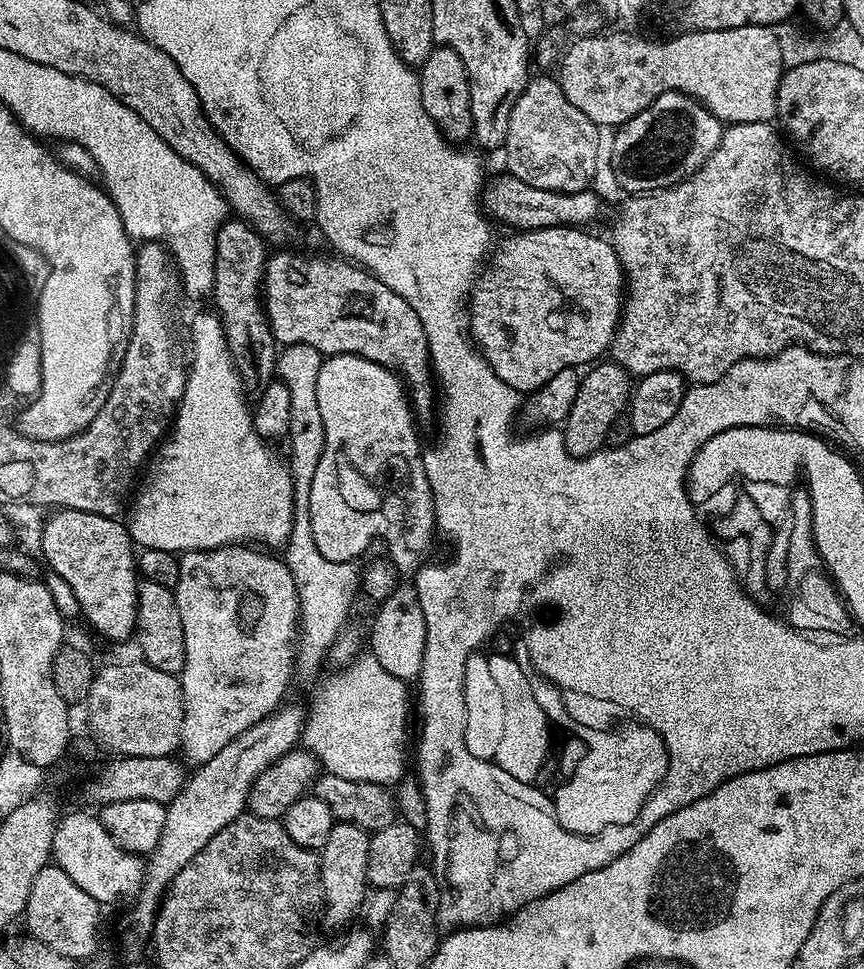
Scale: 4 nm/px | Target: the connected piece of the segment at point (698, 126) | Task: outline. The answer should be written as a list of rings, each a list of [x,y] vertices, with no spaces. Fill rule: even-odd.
[[[667,92],[615,129],[612,172],[628,194],[669,188],[693,176],[704,165],[706,158],[714,154],[724,130],[725,125],[709,108],[680,92]]]

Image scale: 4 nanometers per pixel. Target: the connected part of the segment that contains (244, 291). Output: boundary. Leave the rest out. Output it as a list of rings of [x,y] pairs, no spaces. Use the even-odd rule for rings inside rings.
[[[225,219],[214,233],[216,269],[211,299],[216,299],[214,311],[220,317],[228,349],[245,385],[268,382],[276,370],[278,345],[268,328],[265,309],[262,307],[261,284],[266,263],[265,241],[251,224],[239,219]]]

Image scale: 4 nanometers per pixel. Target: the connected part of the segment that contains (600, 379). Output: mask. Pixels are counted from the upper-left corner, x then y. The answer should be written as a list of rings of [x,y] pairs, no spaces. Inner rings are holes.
[[[615,362],[604,363],[593,363],[581,375],[578,398],[574,398],[574,406],[570,406],[570,414],[562,421],[562,435],[566,450],[577,458],[593,456],[595,452],[601,451],[607,445],[610,426],[616,421],[617,416],[625,415],[630,403],[628,372]]]

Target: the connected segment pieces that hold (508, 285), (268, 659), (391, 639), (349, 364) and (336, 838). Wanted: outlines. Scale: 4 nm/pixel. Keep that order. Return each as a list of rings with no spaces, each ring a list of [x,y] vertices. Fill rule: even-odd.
[[[565,226],[563,228],[543,228],[533,232],[517,231],[500,248],[500,253],[496,257],[491,257],[490,263],[479,273],[478,283],[470,293],[470,336],[478,349],[479,355],[483,356],[485,362],[492,367],[494,374],[506,386],[510,386],[521,394],[531,394],[537,392],[558,370],[567,368],[579,369],[583,366],[591,365],[599,361],[600,356],[609,351],[612,339],[616,333],[616,327],[620,325],[620,310],[626,295],[626,281],[624,279],[624,269],[620,267],[620,260],[616,256],[611,243],[600,236],[591,236],[591,231],[581,230],[576,226]]]
[[[225,546],[223,548],[199,548],[197,552],[186,552],[179,557],[180,582],[175,589],[175,594],[178,614],[182,618],[182,634],[186,638],[186,662],[184,663],[184,671],[179,673],[180,685],[184,691],[184,721],[180,735],[180,748],[182,753],[184,752],[183,759],[189,765],[192,763],[192,766],[199,766],[206,763],[210,758],[214,758],[214,754],[218,754],[218,750],[222,750],[222,746],[234,742],[234,738],[238,738],[238,734],[250,730],[250,726],[271,716],[281,707],[282,701],[280,699],[288,692],[288,683],[292,680],[292,663],[295,665],[298,660],[300,603],[292,571],[288,569],[283,559],[276,557],[275,560],[274,557],[267,556],[267,554],[272,555],[252,546]]]
[[[399,583],[377,608],[370,630],[370,654],[387,673],[399,680],[410,682],[417,679],[425,656],[426,624],[421,604],[417,602],[415,585]]]
[[[329,356],[321,363],[318,370],[318,411],[322,414],[324,449],[322,458],[318,458],[318,470],[314,470],[314,482],[310,482],[310,530],[314,534],[314,546],[318,546],[318,554],[322,554],[322,558],[326,558],[330,562],[350,564],[359,561],[359,556],[375,542],[377,536],[378,539],[384,540],[385,546],[388,547],[387,555],[396,565],[397,573],[415,574],[419,572],[429,559],[428,551],[432,548],[432,539],[438,536],[436,507],[432,501],[430,482],[426,478],[422,443],[420,444],[420,436],[416,433],[415,422],[417,423],[417,421],[414,419],[414,409],[401,377],[391,368],[384,368],[361,356]]]
[[[333,823],[330,838],[326,838],[320,857],[320,891],[322,893],[322,916],[332,928],[343,929],[351,925],[360,912],[364,895],[370,892],[366,874],[366,858],[370,854],[370,836],[353,824]],[[343,924],[348,924],[344,925]]]

